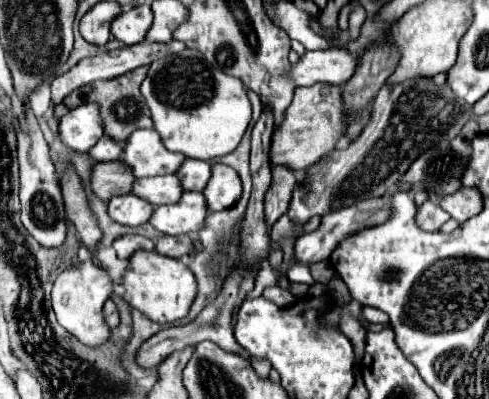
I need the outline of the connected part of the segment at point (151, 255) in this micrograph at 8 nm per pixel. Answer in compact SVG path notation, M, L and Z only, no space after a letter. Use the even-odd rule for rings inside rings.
M121 236L113 242L113 248L117 250L117 256L121 260L131 258L129 268L123 276L123 284L125 284L123 298L133 308L141 310L147 318L151 318L157 324L173 324L173 322L187 316L187 312L197 296L197 284L195 284L193 272L181 260L167 258L167 256L161 256L157 252L145 252L145 250L155 248L153 240L149 240L145 236Z

